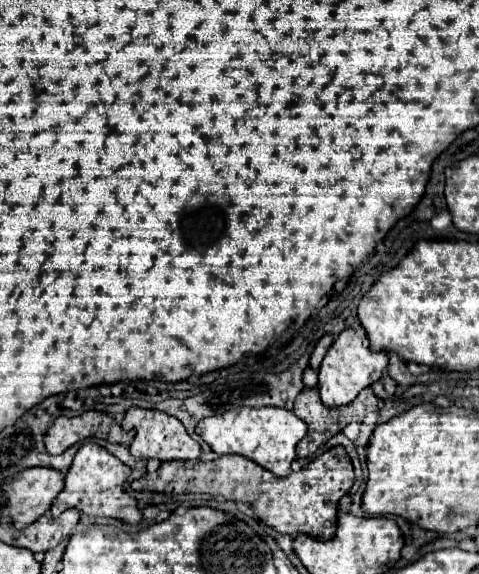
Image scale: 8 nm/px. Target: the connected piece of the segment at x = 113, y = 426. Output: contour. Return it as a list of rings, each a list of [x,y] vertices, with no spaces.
[[[88,410],[74,418],[68,418],[68,416],[56,418],[52,428],[46,432],[44,442],[50,454],[62,454],[72,444],[90,436],[112,440],[112,442],[126,442],[130,440],[132,430],[130,432],[122,430],[120,424],[106,412]]]

